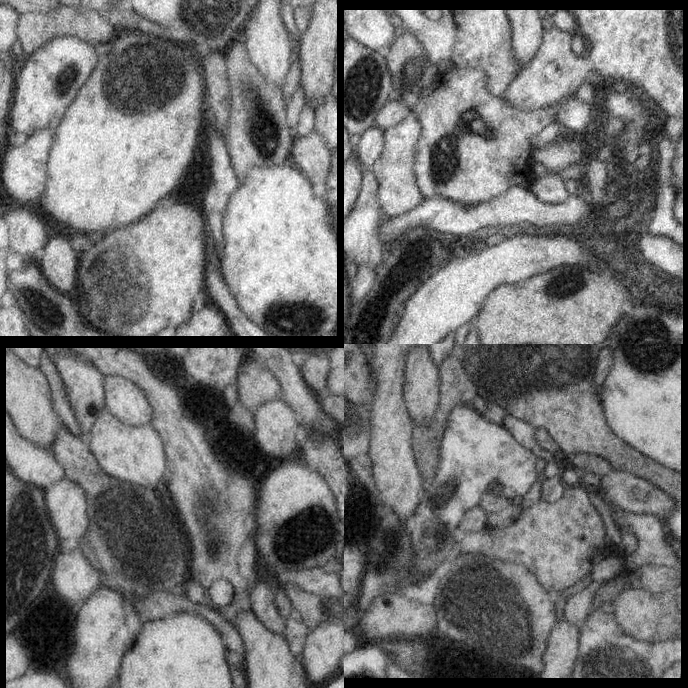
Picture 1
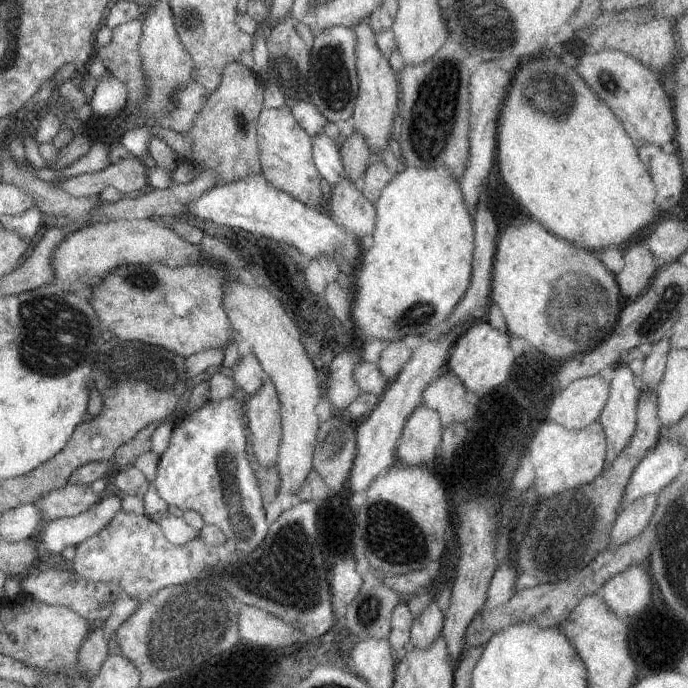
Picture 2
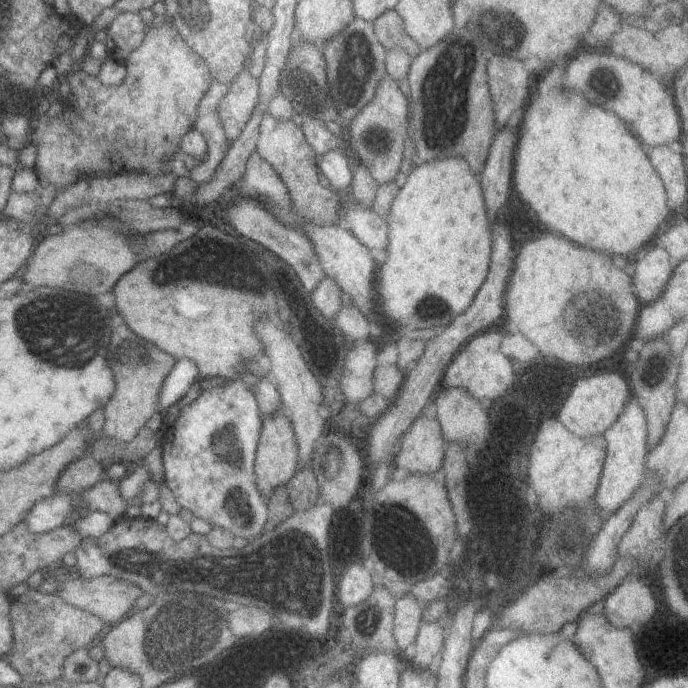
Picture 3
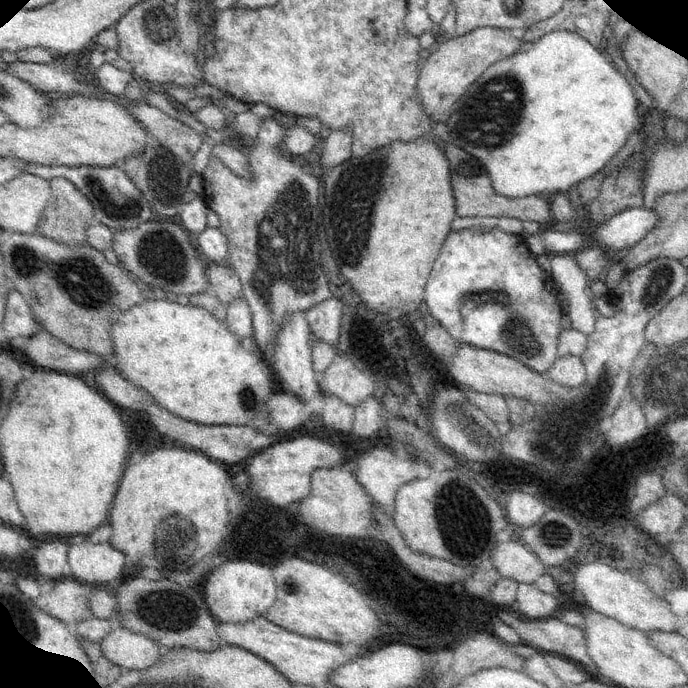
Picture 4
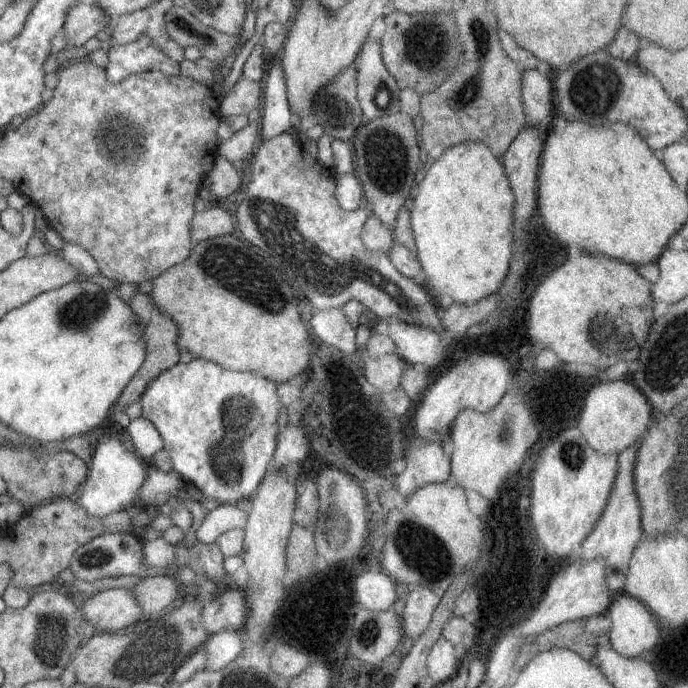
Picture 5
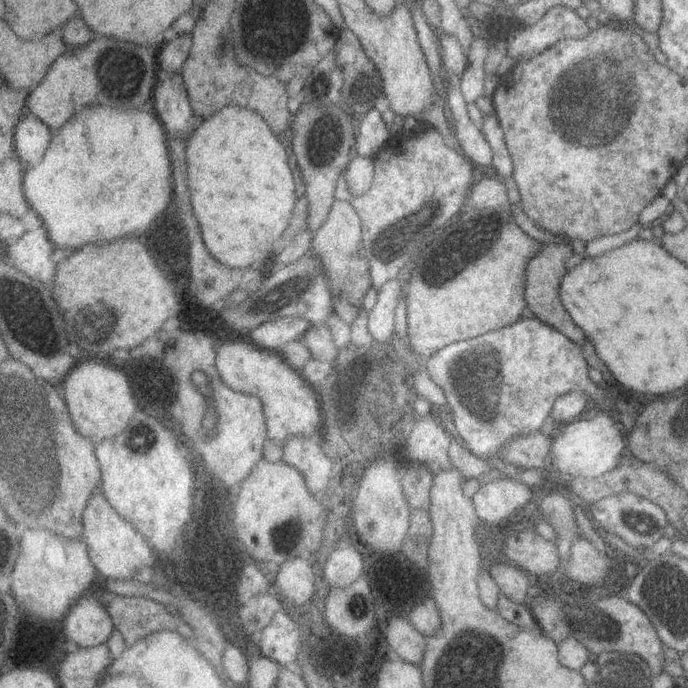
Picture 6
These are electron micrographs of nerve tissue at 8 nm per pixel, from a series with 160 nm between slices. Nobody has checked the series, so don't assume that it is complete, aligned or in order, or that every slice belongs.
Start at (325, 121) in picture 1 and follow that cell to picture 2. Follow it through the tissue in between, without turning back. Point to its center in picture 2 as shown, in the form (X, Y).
(355, 155)

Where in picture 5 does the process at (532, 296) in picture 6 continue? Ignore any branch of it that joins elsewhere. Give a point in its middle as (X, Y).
(161, 332)

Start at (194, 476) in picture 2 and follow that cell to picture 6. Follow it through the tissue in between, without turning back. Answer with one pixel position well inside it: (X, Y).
(501, 385)

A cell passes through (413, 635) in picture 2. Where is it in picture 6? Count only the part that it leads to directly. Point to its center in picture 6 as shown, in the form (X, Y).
(280, 641)

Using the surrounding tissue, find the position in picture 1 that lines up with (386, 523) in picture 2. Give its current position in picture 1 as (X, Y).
(306, 527)

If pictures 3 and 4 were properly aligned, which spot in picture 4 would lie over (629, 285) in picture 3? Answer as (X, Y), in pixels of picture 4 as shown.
(124, 536)

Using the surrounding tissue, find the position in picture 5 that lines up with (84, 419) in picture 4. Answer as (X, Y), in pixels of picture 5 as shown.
(560, 182)

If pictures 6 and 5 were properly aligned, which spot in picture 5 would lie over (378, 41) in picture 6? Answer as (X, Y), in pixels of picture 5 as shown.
(332, 71)

